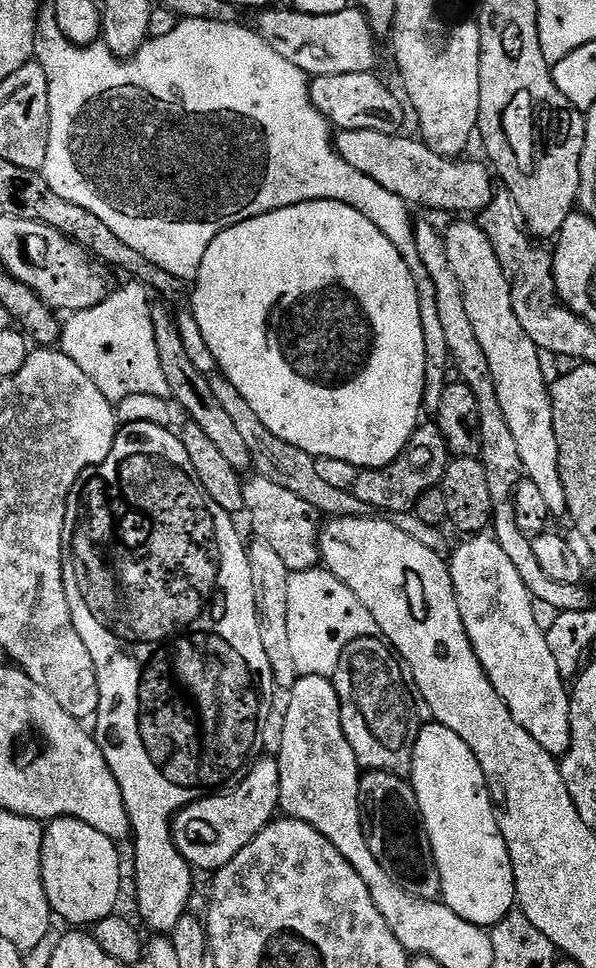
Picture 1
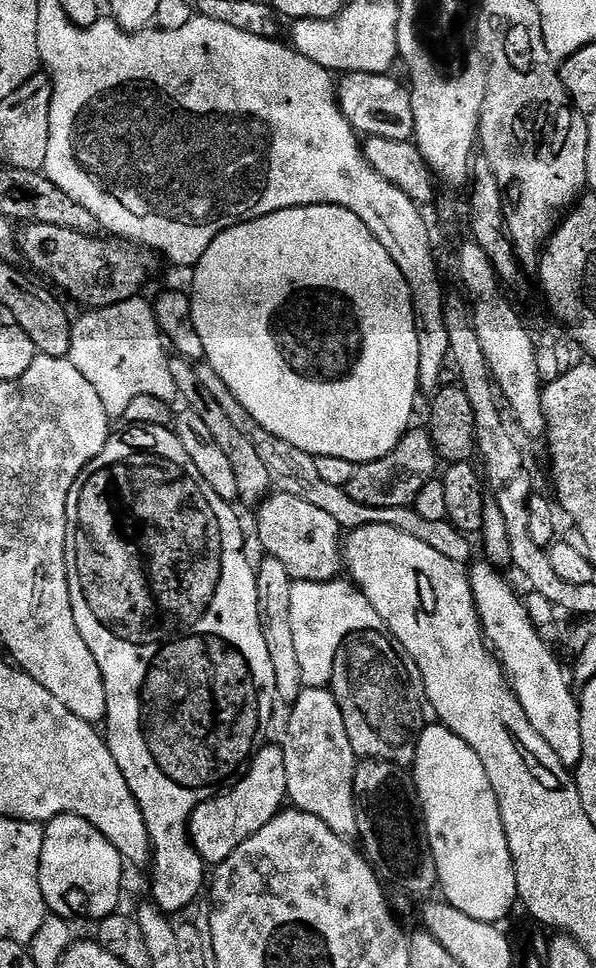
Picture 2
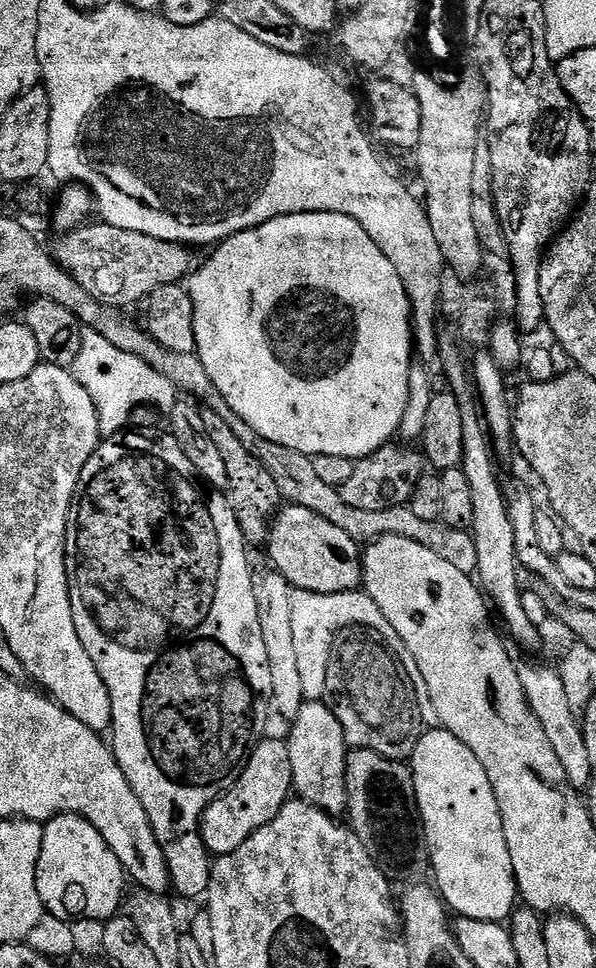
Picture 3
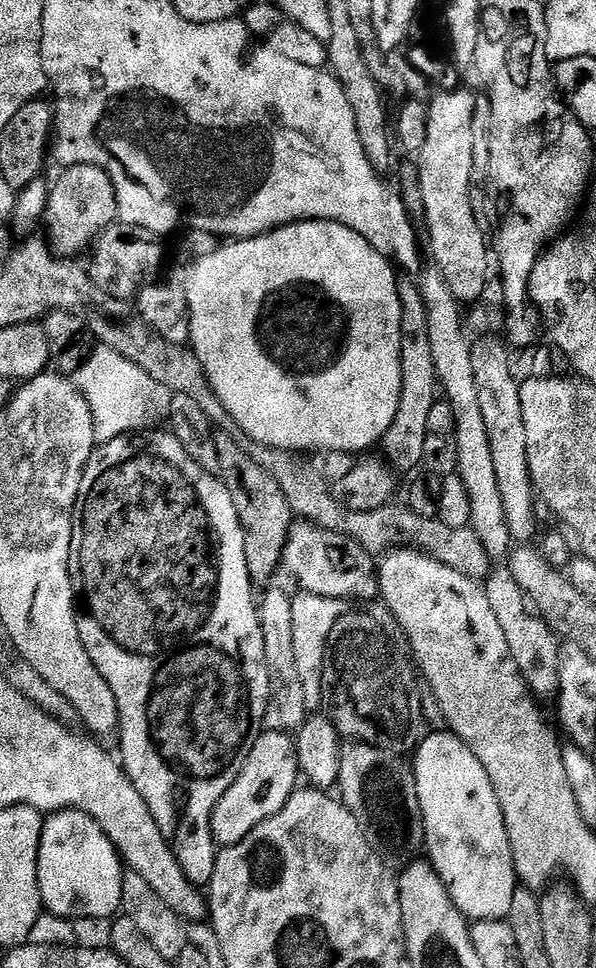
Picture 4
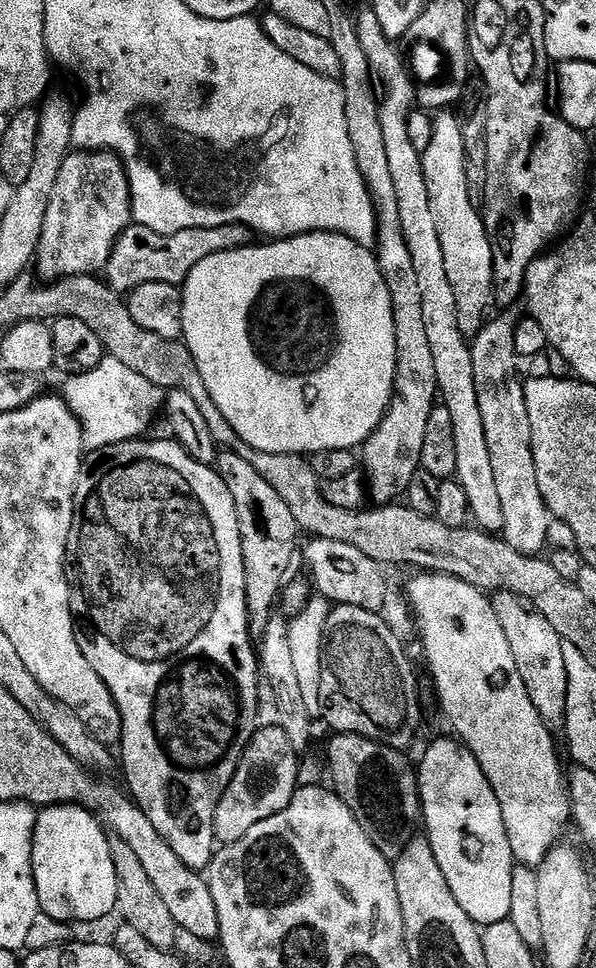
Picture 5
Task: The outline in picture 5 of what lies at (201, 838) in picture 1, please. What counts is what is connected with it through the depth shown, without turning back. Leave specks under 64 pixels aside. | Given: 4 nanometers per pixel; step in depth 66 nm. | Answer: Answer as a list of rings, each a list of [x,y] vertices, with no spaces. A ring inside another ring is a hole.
[[[278,726],[264,727],[257,727],[252,735],[252,740],[238,762],[232,785],[218,802],[214,834],[221,845],[233,844],[238,842],[238,838],[246,838],[246,834],[253,826],[258,826],[258,822],[266,822],[266,818],[274,818],[278,810],[286,810],[301,783],[301,757],[294,750],[290,738],[286,738],[286,734]]]

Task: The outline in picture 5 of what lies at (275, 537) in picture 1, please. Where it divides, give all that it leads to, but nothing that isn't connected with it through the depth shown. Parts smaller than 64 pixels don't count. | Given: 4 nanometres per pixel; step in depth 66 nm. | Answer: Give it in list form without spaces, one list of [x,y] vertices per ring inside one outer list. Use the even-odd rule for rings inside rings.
[[[313,537],[309,539],[308,544],[303,545],[302,560],[304,556],[305,562],[310,570],[310,580],[313,587],[323,599],[332,604],[358,606],[359,609],[370,610],[371,612],[380,612],[384,606],[386,594],[390,591],[390,584],[386,580],[383,565],[374,562],[372,558],[363,554],[362,550],[358,550],[352,543],[335,542],[330,539],[318,539]]]

